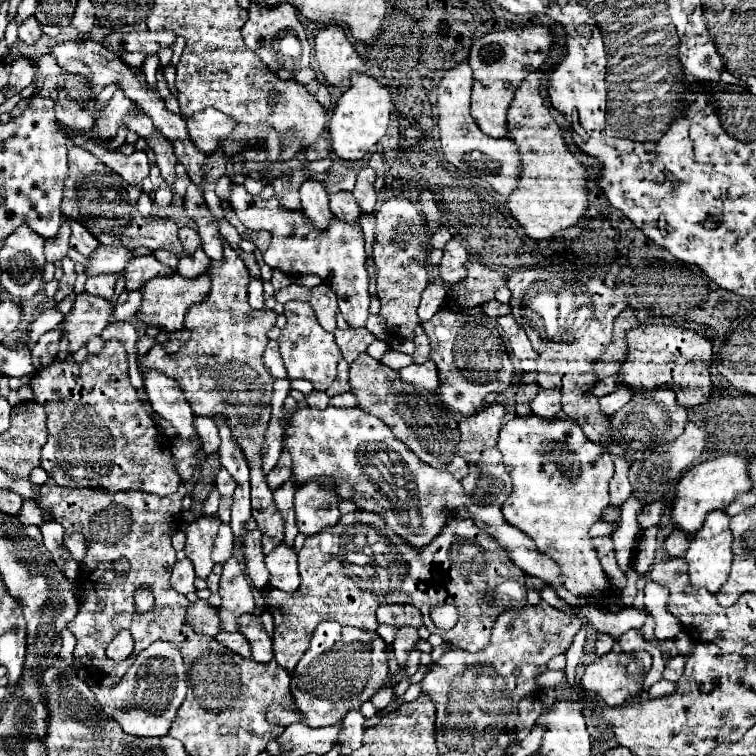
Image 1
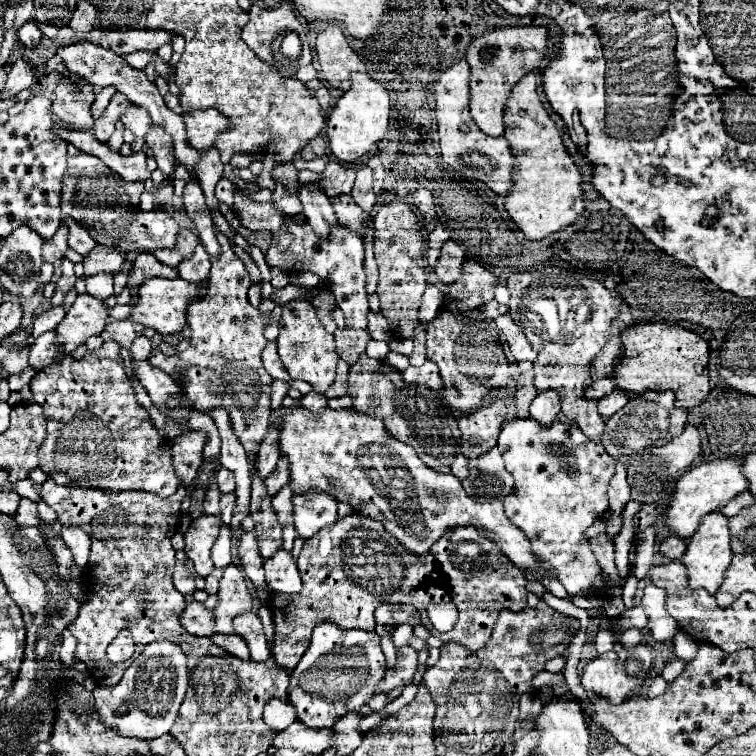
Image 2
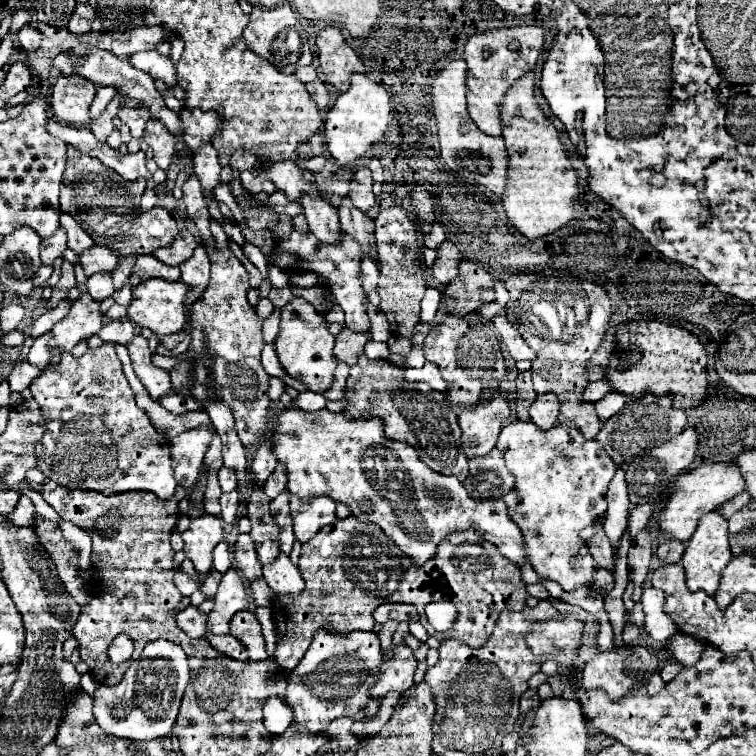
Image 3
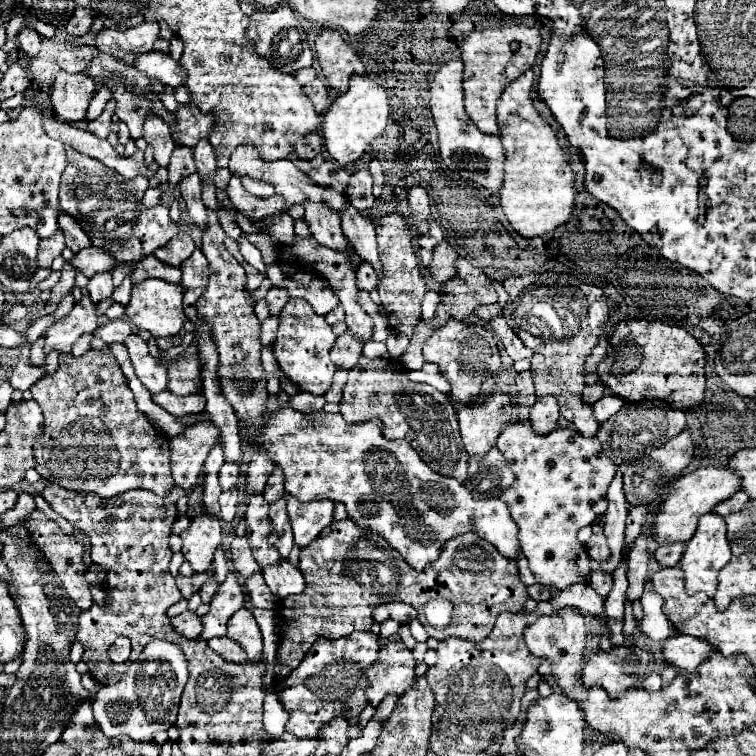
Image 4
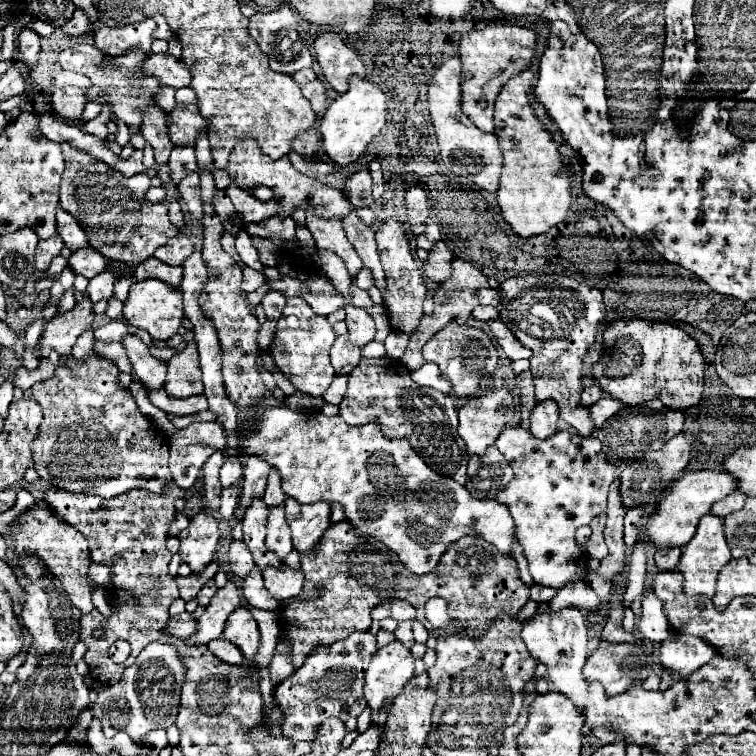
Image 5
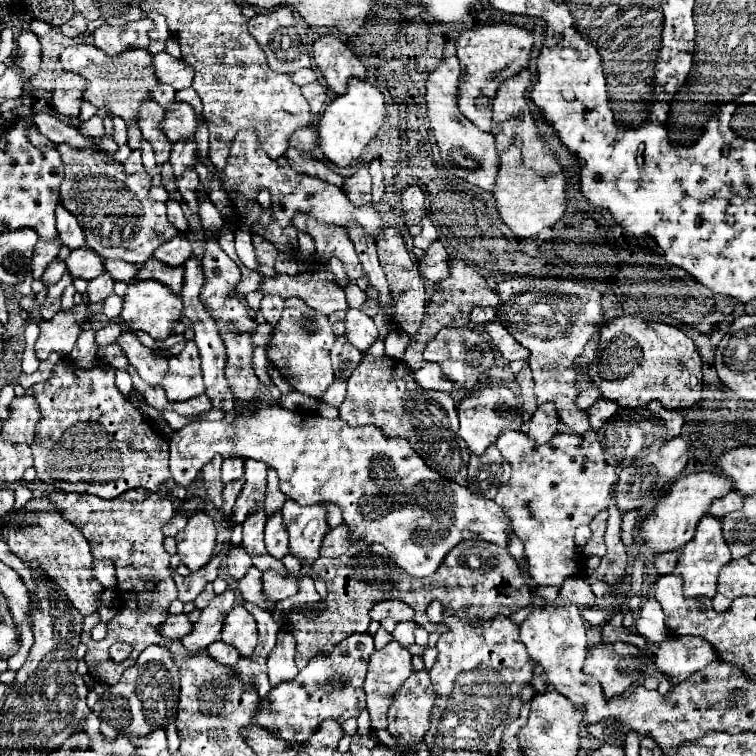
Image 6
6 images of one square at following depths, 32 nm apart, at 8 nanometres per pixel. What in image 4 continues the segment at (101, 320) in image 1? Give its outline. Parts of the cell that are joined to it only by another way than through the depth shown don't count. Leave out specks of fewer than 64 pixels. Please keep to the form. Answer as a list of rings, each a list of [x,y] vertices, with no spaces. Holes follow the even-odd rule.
[[[88,294],[82,296],[80,302],[74,304],[72,312],[68,312],[64,318],[56,320],[44,334],[44,352],[58,350],[62,354],[68,354],[72,344],[86,332],[96,332],[98,328],[98,314],[96,304],[90,300]]]

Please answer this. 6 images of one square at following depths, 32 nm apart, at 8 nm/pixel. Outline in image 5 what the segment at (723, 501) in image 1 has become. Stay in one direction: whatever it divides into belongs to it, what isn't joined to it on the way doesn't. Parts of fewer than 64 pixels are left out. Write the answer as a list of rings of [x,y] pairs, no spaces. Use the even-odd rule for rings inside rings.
[[[700,470],[680,476],[678,480],[672,482],[670,492],[660,500],[656,512],[648,518],[644,526],[646,540],[654,548],[678,548],[678,546],[682,548],[696,534],[700,516],[708,514],[716,500],[722,500],[722,496],[728,496],[734,490],[736,490],[736,480],[724,470]]]

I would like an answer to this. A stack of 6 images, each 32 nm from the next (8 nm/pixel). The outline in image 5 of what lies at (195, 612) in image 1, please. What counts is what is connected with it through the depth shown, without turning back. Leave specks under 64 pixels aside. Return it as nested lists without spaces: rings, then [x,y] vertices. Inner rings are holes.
[[[182,612],[178,616],[168,618],[164,632],[170,636],[176,636],[176,638],[186,638],[186,636],[194,634],[194,628],[196,628],[196,622],[190,618],[188,612]]]

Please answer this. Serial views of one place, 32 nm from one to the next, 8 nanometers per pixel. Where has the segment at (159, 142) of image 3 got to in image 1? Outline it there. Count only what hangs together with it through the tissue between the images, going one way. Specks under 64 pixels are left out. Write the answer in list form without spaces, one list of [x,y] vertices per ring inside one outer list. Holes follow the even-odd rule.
[[[154,130],[148,138],[146,138],[150,150],[156,154],[156,164],[162,172],[162,178],[168,184],[174,184],[176,174],[174,174],[174,150],[170,140],[166,140],[166,136],[160,130]]]

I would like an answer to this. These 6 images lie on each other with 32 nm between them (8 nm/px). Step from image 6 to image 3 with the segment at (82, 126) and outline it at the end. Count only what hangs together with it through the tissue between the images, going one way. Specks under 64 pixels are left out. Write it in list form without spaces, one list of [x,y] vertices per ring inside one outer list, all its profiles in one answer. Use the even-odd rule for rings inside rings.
[[[114,96],[114,98],[108,102],[106,110],[102,112],[102,116],[100,116],[98,120],[92,120],[92,122],[90,122],[90,130],[94,132],[94,136],[96,136],[98,140],[104,142],[104,140],[108,138],[108,134],[114,130],[114,118],[116,118],[118,108],[120,108],[120,100],[118,100],[118,96]]]

